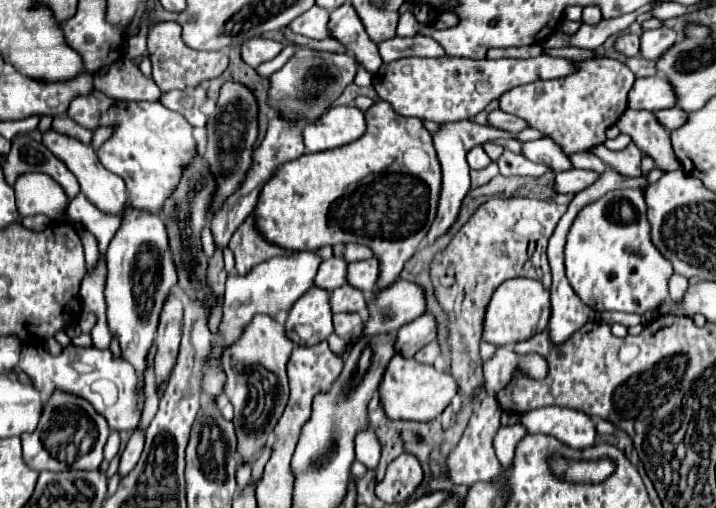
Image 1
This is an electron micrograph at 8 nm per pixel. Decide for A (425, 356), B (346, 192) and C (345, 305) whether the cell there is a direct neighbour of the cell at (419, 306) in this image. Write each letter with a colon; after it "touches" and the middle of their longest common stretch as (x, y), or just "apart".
A: apart
B: touches (387, 286)
C: touches (366, 307)

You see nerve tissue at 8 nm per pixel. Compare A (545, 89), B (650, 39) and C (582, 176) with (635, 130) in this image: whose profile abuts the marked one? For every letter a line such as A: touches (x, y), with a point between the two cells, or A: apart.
A: touches (620, 117)
B: apart
C: apart

